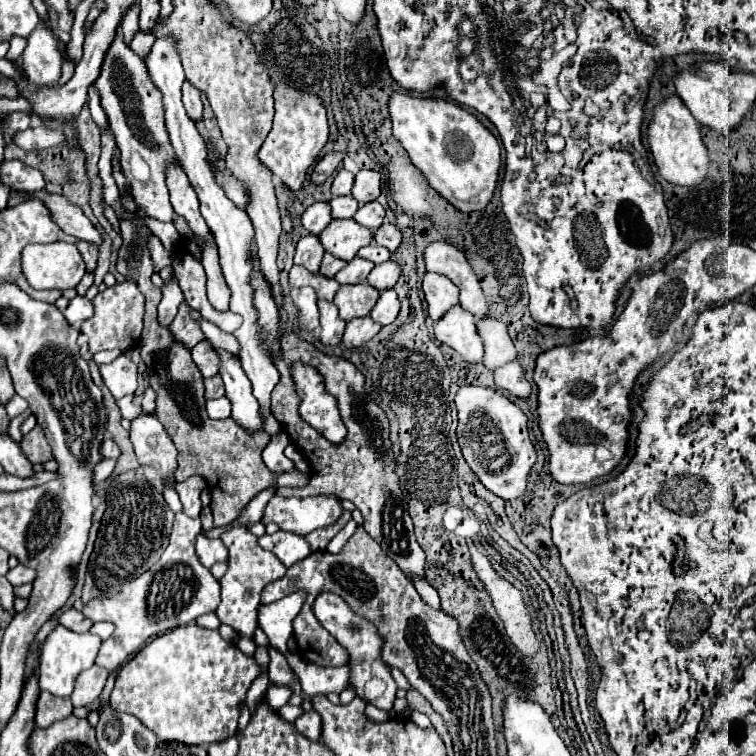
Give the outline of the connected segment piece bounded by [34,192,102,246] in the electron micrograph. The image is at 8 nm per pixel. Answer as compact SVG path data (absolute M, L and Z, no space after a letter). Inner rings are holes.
M34 192L34 196L48 206L54 222L66 234L74 234L78 240L84 240L84 242L90 242L90 244L96 244L96 246L102 244L102 236L94 228L94 224L82 214L82 210L78 206L70 204L64 196L46 194L46 192Z

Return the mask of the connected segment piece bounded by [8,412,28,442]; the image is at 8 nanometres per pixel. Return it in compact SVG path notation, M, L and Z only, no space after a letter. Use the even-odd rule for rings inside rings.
M24 412L24 414L20 414L20 416L16 416L16 418L12 418L10 420L10 426L8 426L8 434L10 434L10 438L12 440L16 440L16 442L20 442L22 440L22 434L20 434L20 424L22 424L22 420L28 416L28 412Z

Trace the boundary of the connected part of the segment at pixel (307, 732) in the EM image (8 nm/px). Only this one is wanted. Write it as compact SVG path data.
M316 710L304 712L304 714L294 722L294 726L296 726L298 732L304 734L308 740L320 742L320 738L322 738L322 720L320 720L320 714L318 714Z

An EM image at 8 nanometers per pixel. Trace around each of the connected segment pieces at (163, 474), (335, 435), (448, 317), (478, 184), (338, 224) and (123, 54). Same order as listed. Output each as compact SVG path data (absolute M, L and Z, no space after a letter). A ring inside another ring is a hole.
M142 414L132 422L130 440L134 444L136 458L144 468L146 480L158 482L160 490L164 490L178 468L178 450L172 438L166 434L164 426L156 416ZM152 464L158 464L158 468L152 468Z
M294 364L292 378L296 382L298 396L302 398L300 416L326 438L330 438L330 442L342 442L346 428L342 426L337 401L326 392L324 378L318 374L318 370L306 364Z
M460 304L452 306L438 322L434 322L436 338L454 348L468 362L482 362L484 346L476 332L474 316Z
M392 92L388 112L394 138L404 146L412 164L426 176L430 186L462 212L484 210L498 182L500 144L496 136L474 114L444 98L420 98L408 92Z
M332 220L320 234L320 244L328 254L334 254L340 260L350 262L362 246L372 242L372 232L358 222L350 220Z
M118 34L112 42L96 86L100 90L102 108L106 116L110 116L108 122L120 150L120 166L126 180L130 182L134 202L144 208L146 216L160 222L172 222L174 210L168 200L164 166L168 162L176 162L176 158L162 118L162 94L158 94L156 86L150 82L150 76L146 74L146 64L122 42L122 34Z

